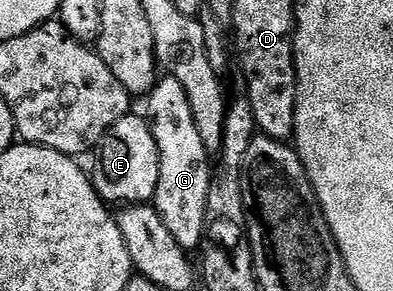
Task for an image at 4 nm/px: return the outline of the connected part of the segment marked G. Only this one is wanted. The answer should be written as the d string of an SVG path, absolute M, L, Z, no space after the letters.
M163 76L150 90L148 100L150 130L156 139L160 159L160 179L156 183L152 204L160 219L164 219L164 227L168 227L172 239L176 239L182 249L194 251L203 244L206 236L206 208L212 180L212 157L206 152L204 139L200 139L196 132L196 123L192 123L192 107L188 107L184 87L180 87L174 77Z

